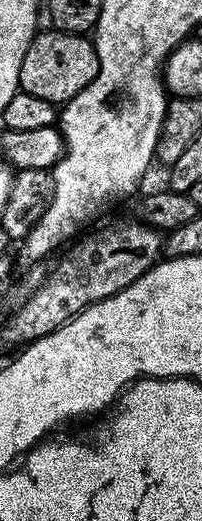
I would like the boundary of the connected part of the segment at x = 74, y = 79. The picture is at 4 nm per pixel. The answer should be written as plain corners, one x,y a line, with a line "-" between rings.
63,30
35,33
30,41
24,64
20,64
21,93
40,96
55,104
65,104
75,98
79,92
98,75
98,53
93,41
80,34
65,34

